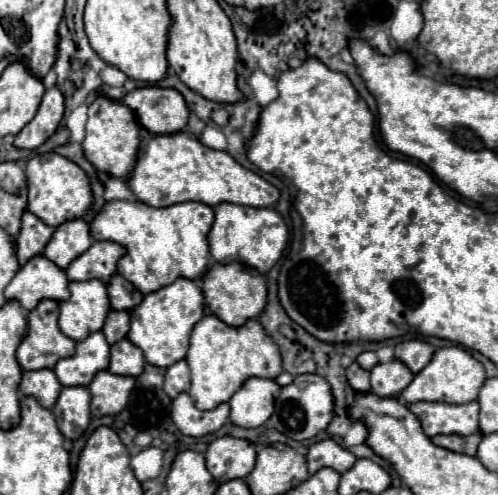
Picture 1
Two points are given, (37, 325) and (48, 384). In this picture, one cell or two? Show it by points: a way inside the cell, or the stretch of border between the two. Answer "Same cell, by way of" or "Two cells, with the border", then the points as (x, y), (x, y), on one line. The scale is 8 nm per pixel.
Two cells, with the border (23, 371), (42, 370), (42, 368), (53, 369)

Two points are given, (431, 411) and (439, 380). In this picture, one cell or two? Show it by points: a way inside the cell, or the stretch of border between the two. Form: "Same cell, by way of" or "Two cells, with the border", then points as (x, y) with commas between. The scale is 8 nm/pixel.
Two cells, with the border (408, 406), (416, 402), (439, 402), (460, 405), (467, 404), (468, 402), (477, 401)

